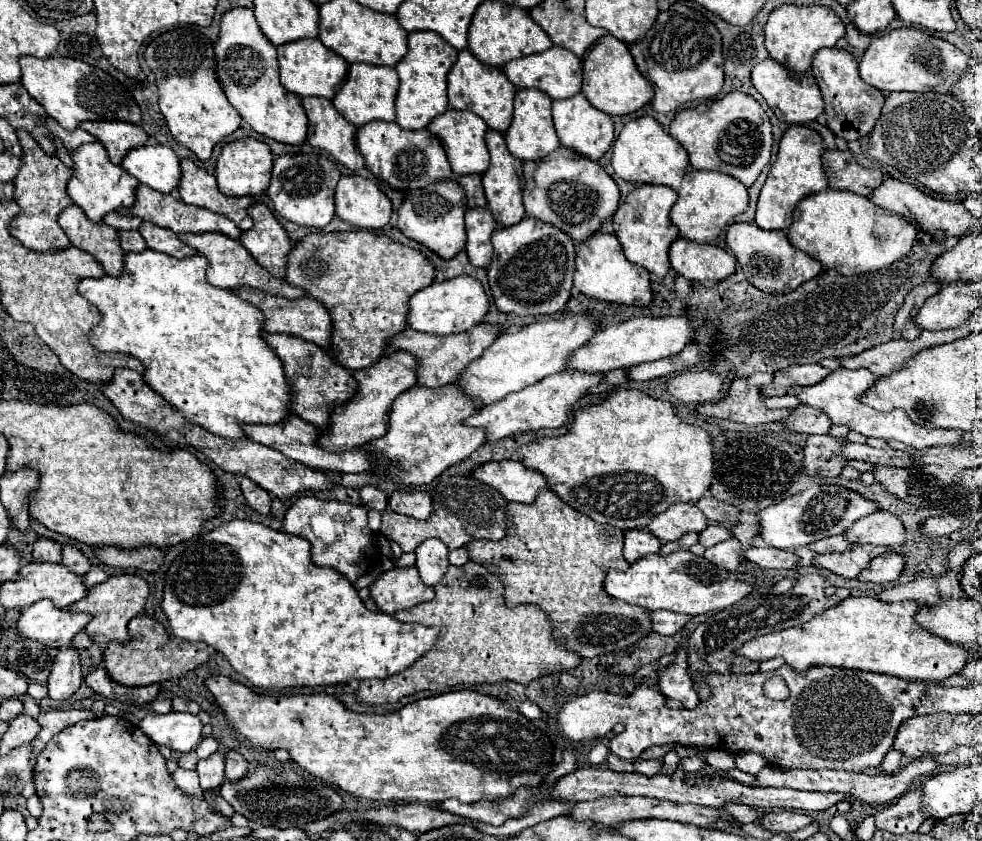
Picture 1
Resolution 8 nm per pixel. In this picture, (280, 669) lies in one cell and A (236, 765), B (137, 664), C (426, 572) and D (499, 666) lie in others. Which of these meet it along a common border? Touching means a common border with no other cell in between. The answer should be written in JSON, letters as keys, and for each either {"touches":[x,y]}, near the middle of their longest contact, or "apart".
{"A":"apart","B":{"touches":[186,639]},"C":"apart","D":{"touches":[418,657]}}

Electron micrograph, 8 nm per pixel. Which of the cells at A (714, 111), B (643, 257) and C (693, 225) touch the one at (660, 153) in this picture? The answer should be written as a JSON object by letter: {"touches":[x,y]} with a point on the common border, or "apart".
{"A":{"touches":[681,145]},"B":{"touches":[660,184]},"C":{"touches":[683,178]}}

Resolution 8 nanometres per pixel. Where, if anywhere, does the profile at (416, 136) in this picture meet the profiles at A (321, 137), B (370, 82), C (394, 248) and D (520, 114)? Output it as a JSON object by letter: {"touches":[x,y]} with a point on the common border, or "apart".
{"A":{"touches":[357,147]},"B":{"touches":[376,120]},"C":"apart","D":"apart"}

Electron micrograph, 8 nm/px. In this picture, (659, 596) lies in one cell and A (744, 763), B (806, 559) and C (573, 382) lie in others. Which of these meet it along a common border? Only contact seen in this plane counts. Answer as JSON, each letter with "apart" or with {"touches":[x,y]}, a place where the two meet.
{"A":"apart","B":"apart","C":"apart"}

